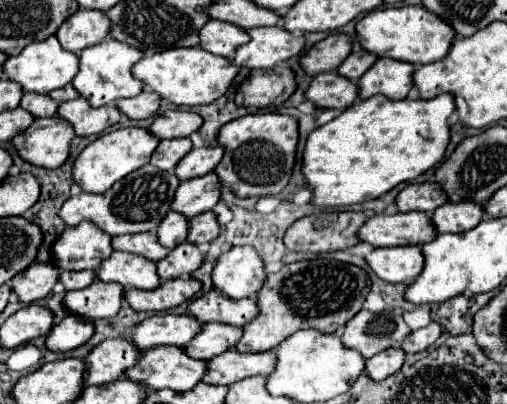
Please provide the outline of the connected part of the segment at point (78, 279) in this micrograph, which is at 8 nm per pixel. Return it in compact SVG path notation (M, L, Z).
M61 271L59 281L65 285L67 291L71 289L83 289L91 285L93 281L93 271Z

